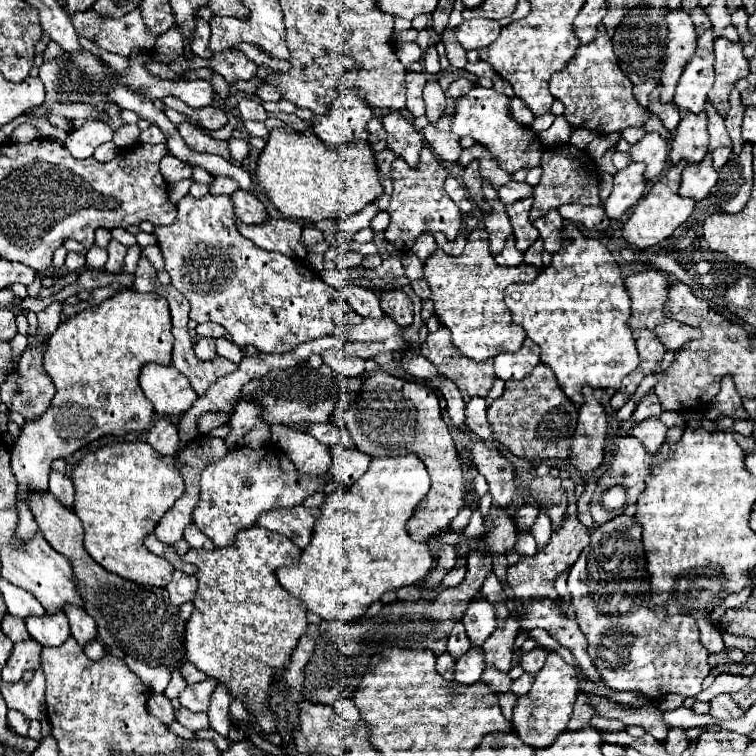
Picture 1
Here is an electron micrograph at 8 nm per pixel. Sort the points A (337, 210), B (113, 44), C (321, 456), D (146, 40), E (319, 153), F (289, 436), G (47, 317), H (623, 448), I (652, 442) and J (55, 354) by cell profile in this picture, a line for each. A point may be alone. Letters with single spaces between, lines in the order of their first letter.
A E
B D
C F
G
H
I
J

